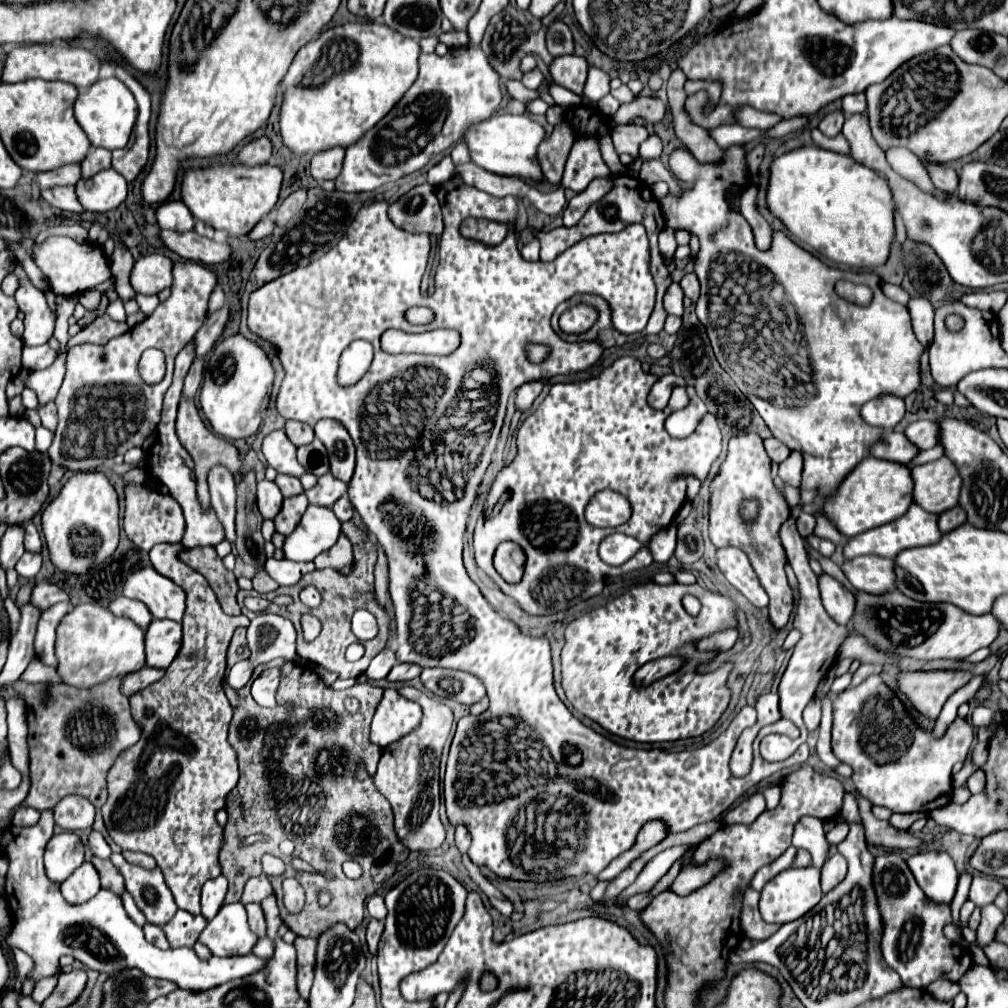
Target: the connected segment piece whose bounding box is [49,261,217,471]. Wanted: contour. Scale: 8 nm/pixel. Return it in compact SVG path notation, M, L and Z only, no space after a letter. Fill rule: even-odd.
M181 261L175 263L173 267L173 285L171 285L171 297L151 313L143 323L135 325L127 333L111 339L105 347L97 345L77 345L69 349L67 355L67 373L63 379L63 385L55 397L57 403L57 414L59 425L55 429L53 443L49 447L49 457L53 459L55 465L65 465L67 469L73 471L95 471L103 463L107 463L113 455L123 455L131 447L141 447L145 437L151 435L151 431L157 427L159 417L161 417L161 407L163 407L163 395L171 385L173 377L173 361L175 355L191 341L191 337L197 333L197 329L203 325L207 317L207 301L211 297L211 291L217 283L217 277L213 271L209 271L203 263L193 263L193 261ZM155 347L165 353L167 359L167 375L159 385L147 385L141 381L137 373L137 363L139 357L145 349ZM73 411L85 411L85 419L81 421L77 417L77 423L73 421Z

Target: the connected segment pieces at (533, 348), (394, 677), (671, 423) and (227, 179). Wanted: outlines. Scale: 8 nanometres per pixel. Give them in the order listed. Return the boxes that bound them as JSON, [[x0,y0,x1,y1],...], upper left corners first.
[[526,343,549,363],[387,663,421,681],[665,397,707,437],[181,163,283,237]]

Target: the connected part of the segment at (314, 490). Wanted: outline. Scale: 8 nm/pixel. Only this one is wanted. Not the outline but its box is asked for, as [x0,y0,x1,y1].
[305,473,347,507]

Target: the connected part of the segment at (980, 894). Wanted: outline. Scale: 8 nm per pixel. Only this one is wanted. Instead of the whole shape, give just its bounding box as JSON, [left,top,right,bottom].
[969,875,1003,907]

